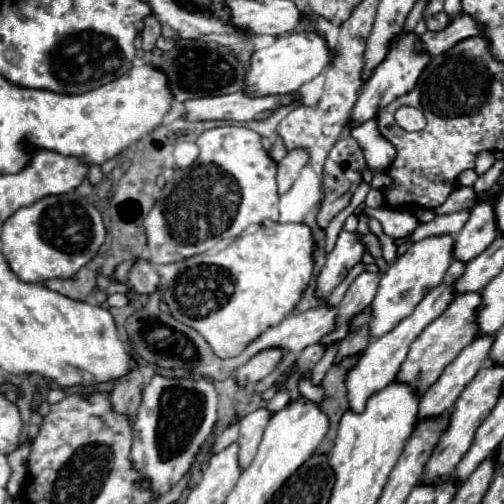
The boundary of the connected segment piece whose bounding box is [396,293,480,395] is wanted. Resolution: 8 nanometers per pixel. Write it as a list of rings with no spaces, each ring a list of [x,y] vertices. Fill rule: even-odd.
[[[464,293],[454,297],[452,305],[448,305],[448,309],[434,319],[418,337],[416,341],[410,345],[408,357],[402,363],[396,381],[408,381],[408,385],[412,385],[412,389],[416,389],[416,393],[426,393],[428,387],[432,387],[436,383],[436,379],[442,375],[444,367],[456,359],[456,355],[474,341],[478,327],[476,327],[476,307],[480,305],[480,293]]]

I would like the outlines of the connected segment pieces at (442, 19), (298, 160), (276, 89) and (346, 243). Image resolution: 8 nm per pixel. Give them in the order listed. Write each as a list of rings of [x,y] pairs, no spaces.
[[[442,11],[442,13],[436,13],[436,15],[432,15],[432,17],[428,17],[426,19],[426,27],[428,27],[428,31],[440,31],[440,29],[444,29],[448,25],[448,15]]]
[[[304,149],[290,151],[278,163],[278,175],[276,175],[276,179],[278,179],[278,193],[280,195],[284,195],[292,187],[292,183],[298,179],[298,175],[300,175],[300,171],[302,171],[302,167],[306,163],[308,163],[308,155],[306,155]]]
[[[290,33],[278,37],[270,47],[258,49],[252,53],[250,63],[246,67],[246,97],[268,97],[268,95],[288,95],[298,91],[304,83],[312,81],[314,77],[330,65],[332,53],[326,47],[326,41],[316,33]]]
[[[342,231],[334,251],[328,253],[326,263],[316,279],[316,291],[314,291],[316,297],[326,299],[332,293],[332,289],[336,289],[342,283],[342,279],[348,275],[348,271],[362,259],[364,251],[366,249],[360,243],[356,233]]]

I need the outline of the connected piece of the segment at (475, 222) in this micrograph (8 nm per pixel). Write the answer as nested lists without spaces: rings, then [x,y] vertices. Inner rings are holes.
[[[480,201],[458,237],[454,237],[454,259],[456,261],[472,261],[478,257],[498,235],[496,217],[490,201]]]

